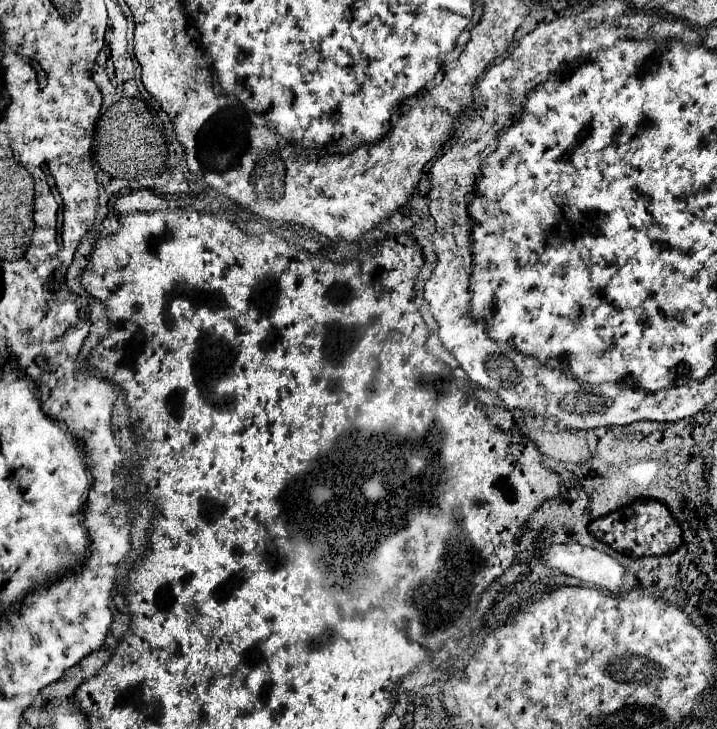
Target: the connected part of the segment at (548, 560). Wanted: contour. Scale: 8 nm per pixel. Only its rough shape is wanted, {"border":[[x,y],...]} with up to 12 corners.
{"border":[[581,544],[551,546],[545,564],[613,594],[615,558]]}

